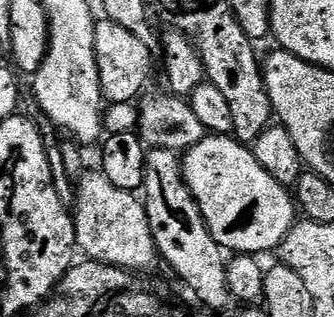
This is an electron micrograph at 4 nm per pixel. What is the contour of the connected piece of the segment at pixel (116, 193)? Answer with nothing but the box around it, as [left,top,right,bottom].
[72,169,159,273]

